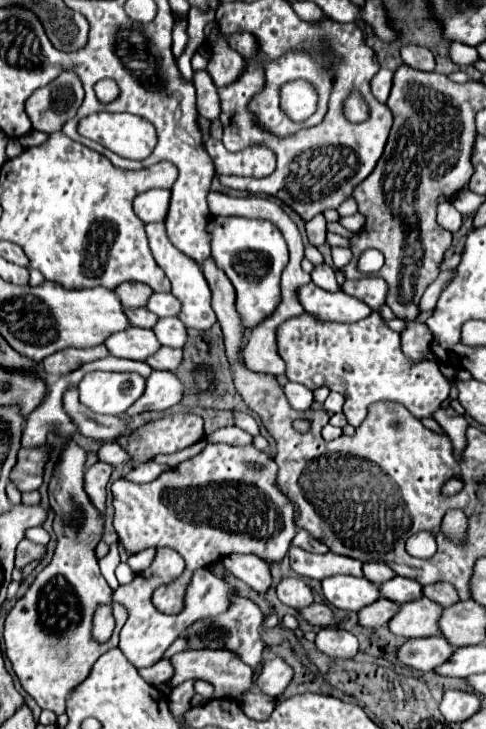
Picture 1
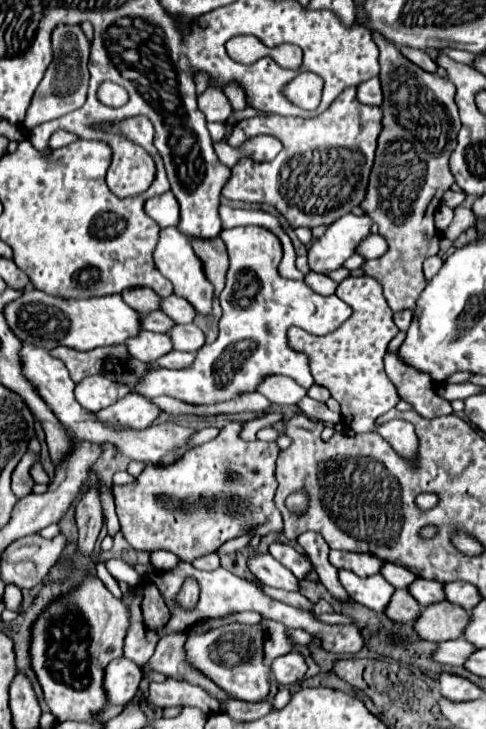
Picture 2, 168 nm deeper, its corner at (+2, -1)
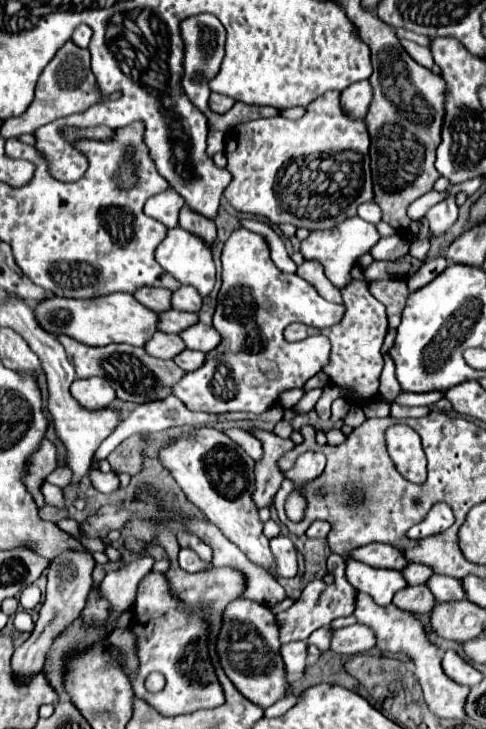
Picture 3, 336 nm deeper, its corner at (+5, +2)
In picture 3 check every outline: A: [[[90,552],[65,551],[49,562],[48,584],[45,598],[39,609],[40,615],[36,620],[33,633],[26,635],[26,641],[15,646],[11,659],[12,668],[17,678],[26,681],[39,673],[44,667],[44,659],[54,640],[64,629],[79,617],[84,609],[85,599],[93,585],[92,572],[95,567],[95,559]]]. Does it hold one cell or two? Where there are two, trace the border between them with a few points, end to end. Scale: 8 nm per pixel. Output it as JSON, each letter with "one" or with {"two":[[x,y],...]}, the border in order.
{"A":"one"}

